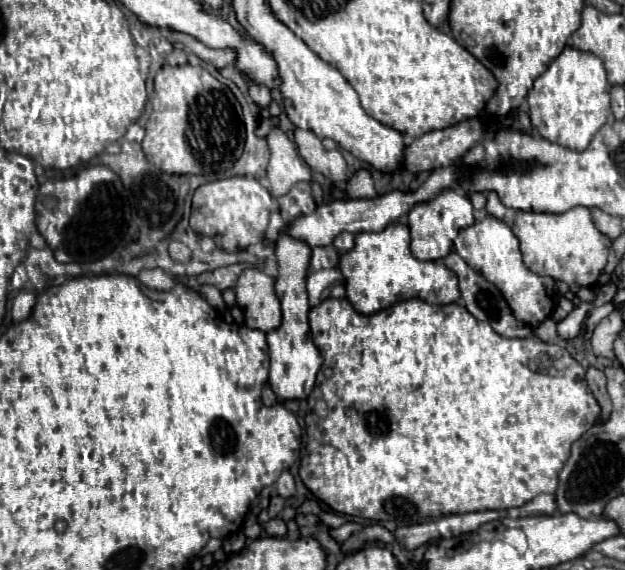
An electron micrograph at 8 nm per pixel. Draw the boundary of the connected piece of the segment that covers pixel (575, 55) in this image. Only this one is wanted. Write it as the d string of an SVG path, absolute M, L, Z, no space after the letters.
M567 46L551 66L541 74L527 94L529 118L533 128L549 142L561 144L571 150L585 150L597 130L609 116L609 82L605 68L591 52L581 52Z

